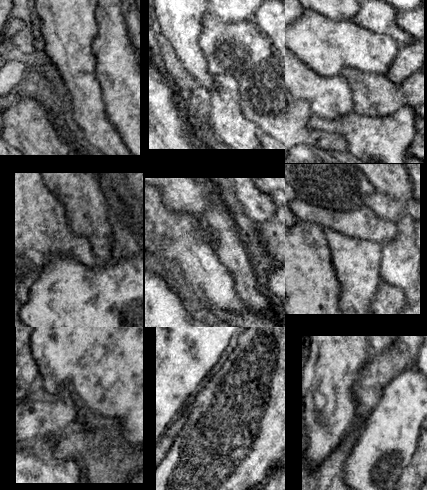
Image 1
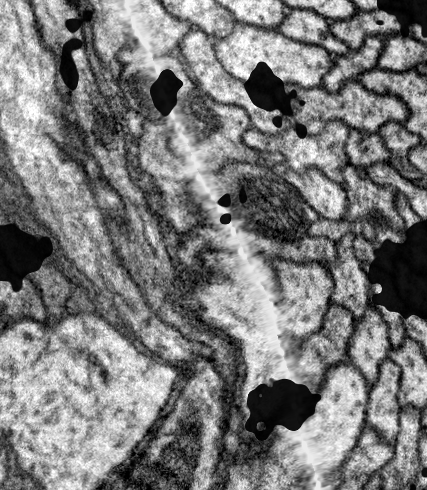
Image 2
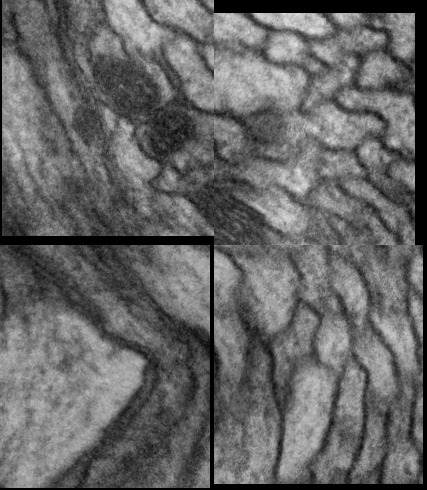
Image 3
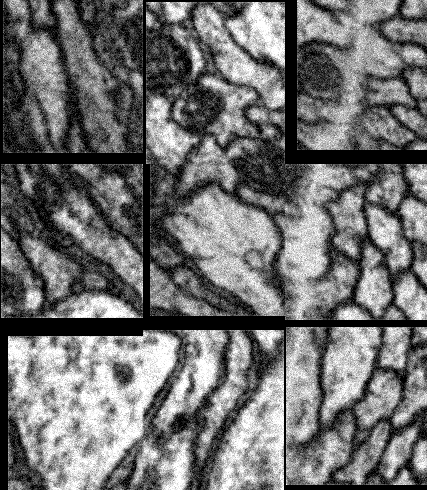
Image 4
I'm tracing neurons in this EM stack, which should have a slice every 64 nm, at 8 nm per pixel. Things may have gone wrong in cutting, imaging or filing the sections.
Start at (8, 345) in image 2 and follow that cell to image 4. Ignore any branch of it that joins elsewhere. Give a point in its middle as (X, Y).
(82, 393)

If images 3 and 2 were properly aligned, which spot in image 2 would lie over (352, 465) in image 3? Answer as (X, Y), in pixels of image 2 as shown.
(387, 456)

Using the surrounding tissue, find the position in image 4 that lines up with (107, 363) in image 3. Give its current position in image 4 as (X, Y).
(143, 349)

